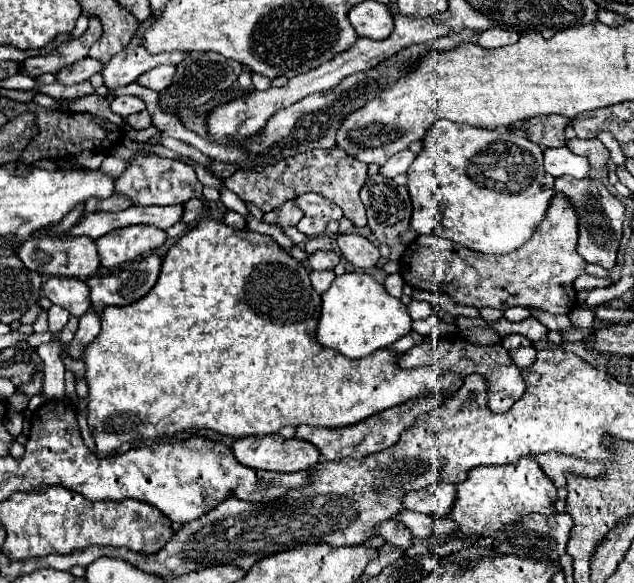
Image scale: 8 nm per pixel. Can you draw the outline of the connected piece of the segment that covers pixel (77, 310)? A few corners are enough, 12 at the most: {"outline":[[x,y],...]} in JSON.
{"outline":[[53,276],[43,294],[81,318],[89,288],[79,278]]}

